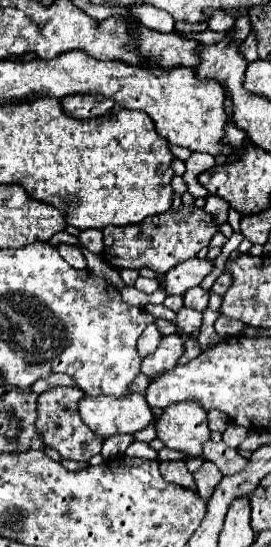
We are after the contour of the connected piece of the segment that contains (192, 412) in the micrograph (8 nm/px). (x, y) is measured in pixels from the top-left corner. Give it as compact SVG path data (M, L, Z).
M171 404L167 412L155 424L157 438L171 450L183 452L185 458L203 456L203 444L209 442L209 428L207 428L207 414L199 404Z

